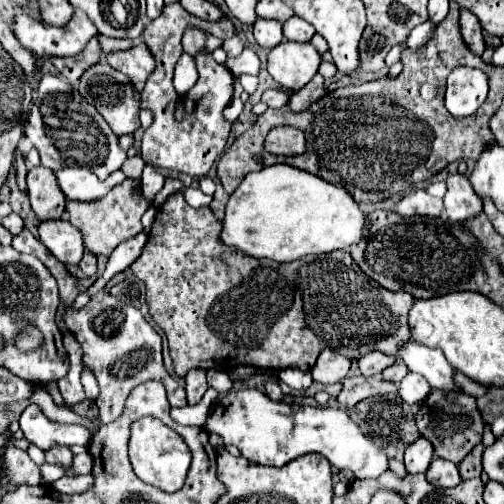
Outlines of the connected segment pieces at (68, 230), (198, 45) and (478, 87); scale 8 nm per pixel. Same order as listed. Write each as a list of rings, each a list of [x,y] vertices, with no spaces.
[[[44,220],[38,226],[40,242],[66,266],[82,260],[82,234],[66,220]]]
[[[188,28],[188,30],[184,32],[182,46],[184,46],[184,52],[186,52],[186,54],[190,54],[192,58],[196,58],[200,52],[212,54],[218,46],[222,46],[222,40],[214,38],[212,34],[206,34],[206,32],[202,32],[202,30]]]
[[[458,66],[450,72],[446,84],[444,104],[454,118],[472,116],[488,94],[488,74],[480,68]]]

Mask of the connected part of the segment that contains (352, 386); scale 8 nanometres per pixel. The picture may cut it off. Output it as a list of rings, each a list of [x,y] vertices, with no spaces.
[[[348,376],[348,378],[344,378],[342,390],[340,390],[336,400],[342,408],[354,408],[364,398],[378,396],[378,394],[390,394],[390,392],[396,392],[396,390],[398,390],[396,384],[386,382],[378,376],[372,376],[372,378]]]

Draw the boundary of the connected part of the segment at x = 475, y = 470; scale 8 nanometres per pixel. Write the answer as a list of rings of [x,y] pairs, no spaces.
[[[476,444],[472,448],[472,452],[468,454],[468,458],[464,458],[464,462],[458,464],[460,468],[460,474],[462,478],[474,478],[474,476],[480,476],[482,472],[482,452],[484,452],[484,446],[482,444]]]

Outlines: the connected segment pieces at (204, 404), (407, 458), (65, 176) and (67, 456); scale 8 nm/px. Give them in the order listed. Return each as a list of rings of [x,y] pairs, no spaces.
[[[208,388],[208,394],[204,394],[204,398],[196,404],[196,406],[184,406],[184,408],[172,408],[170,414],[172,414],[172,420],[174,422],[180,422],[184,426],[204,426],[206,424],[206,418],[216,402],[216,396],[218,392]]]
[[[418,438],[416,442],[412,442],[406,452],[404,452],[404,464],[406,464],[406,470],[410,474],[416,474],[416,472],[426,472],[428,466],[430,466],[430,460],[432,460],[432,444],[426,440],[426,438]]]
[[[82,166],[58,170],[56,178],[58,178],[58,184],[60,184],[62,192],[66,194],[66,198],[82,200],[82,202],[102,198],[112,186],[116,186],[116,184],[126,180],[124,172],[116,170],[104,182],[100,182],[96,174],[92,174],[88,168],[82,168]]]
[[[52,446],[52,450],[44,452],[48,464],[60,464],[60,466],[70,466],[72,464],[72,452],[66,446]]]

